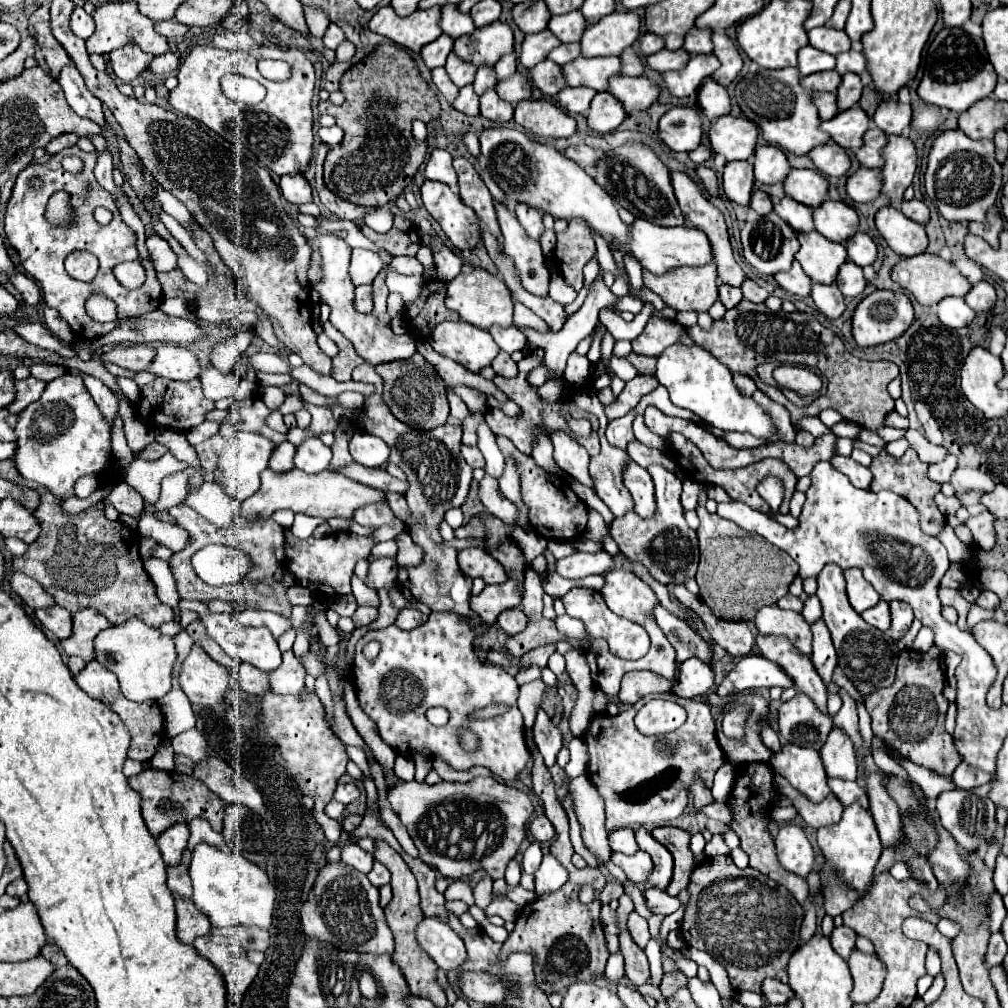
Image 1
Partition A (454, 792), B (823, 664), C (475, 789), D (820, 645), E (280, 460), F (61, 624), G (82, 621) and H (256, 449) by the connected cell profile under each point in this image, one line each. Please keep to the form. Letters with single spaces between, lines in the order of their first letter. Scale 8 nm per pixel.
A C
B D
E
F
G
H

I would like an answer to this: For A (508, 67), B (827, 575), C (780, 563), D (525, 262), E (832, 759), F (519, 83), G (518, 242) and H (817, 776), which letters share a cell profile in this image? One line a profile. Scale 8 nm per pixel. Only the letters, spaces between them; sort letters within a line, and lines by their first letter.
A
B
C
D G
E
F
H

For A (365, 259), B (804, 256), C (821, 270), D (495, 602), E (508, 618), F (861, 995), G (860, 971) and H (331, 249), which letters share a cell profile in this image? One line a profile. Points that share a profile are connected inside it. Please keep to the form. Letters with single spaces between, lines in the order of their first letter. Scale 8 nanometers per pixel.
A
B C
D
E
F G
H

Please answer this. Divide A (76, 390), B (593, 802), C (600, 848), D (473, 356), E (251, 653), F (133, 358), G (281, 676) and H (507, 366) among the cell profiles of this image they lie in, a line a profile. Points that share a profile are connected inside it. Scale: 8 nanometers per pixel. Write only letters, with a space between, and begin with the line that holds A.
A
B C
D
E
F
G
H

